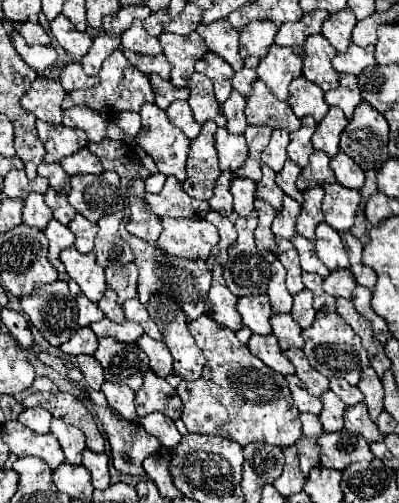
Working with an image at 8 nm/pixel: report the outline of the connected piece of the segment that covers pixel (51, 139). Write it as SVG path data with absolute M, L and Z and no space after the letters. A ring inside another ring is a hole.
M37 121L37 135L45 143L47 163L59 163L63 157L73 155L87 145L87 137L81 129L71 129L65 125L49 125Z

